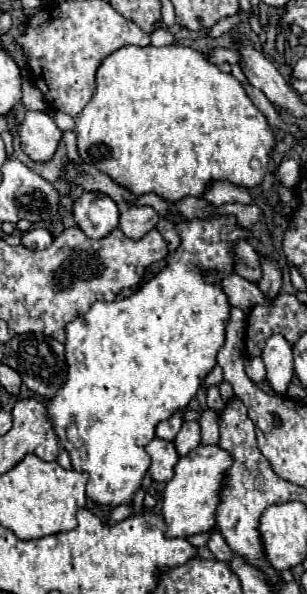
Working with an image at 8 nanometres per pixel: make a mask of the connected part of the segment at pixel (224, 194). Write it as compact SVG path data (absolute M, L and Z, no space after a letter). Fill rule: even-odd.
M213 182L199 198L207 200L209 204L213 206L223 206L223 204L229 204L229 202L241 202L241 204L253 204L253 198L249 194L247 188L241 188L241 186L235 186L231 182Z

